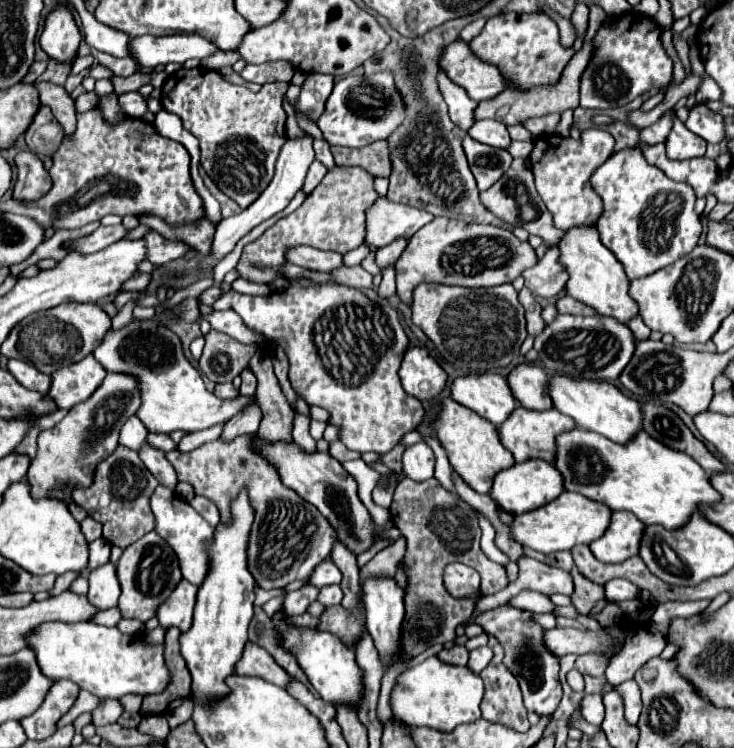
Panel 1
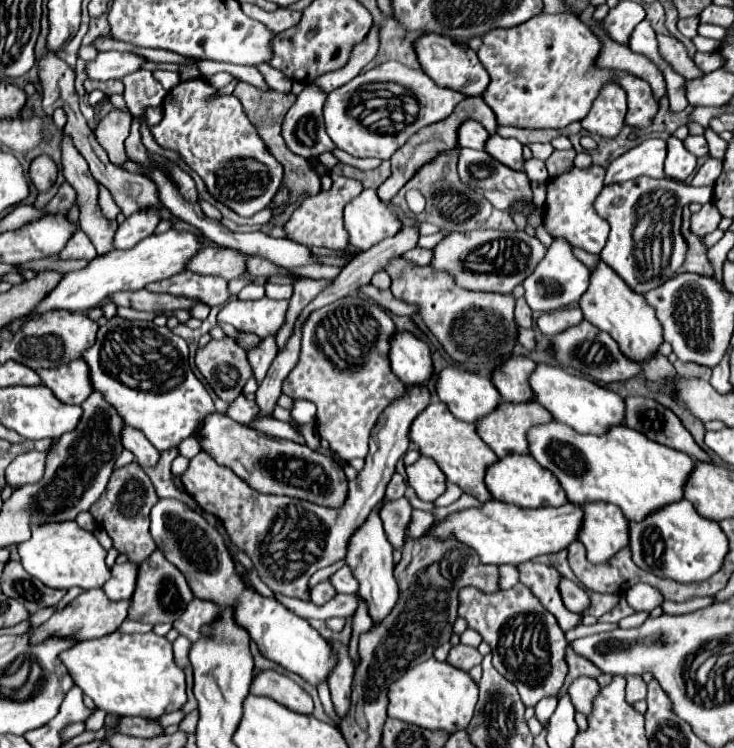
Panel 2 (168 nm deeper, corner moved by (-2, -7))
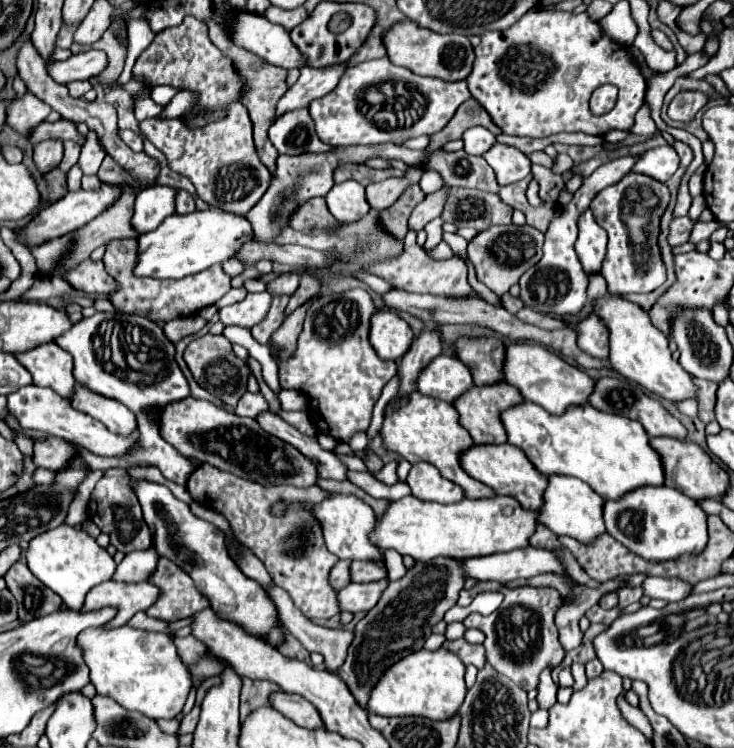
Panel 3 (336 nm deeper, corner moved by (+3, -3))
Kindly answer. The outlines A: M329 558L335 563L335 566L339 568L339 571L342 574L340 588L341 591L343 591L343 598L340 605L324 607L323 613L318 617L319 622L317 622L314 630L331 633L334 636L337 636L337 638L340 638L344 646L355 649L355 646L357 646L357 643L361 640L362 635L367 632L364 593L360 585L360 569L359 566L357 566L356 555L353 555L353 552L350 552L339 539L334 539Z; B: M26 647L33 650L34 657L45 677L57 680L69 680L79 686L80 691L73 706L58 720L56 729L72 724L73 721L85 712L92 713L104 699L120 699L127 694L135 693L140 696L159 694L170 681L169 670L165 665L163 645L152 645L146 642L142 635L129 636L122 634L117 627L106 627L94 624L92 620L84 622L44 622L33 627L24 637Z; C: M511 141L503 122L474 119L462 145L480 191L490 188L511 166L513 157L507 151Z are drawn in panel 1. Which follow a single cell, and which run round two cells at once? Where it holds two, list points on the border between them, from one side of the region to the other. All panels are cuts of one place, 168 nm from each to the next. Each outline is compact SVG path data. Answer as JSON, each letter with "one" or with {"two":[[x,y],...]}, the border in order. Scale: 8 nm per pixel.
{"A":{"two":[[361,588],[355,605],[351,608],[340,605]]},"B":{"two":[[80,690],[86,689],[104,698]]},"C":{"two":[[467,135],[482,143],[506,149]]}}

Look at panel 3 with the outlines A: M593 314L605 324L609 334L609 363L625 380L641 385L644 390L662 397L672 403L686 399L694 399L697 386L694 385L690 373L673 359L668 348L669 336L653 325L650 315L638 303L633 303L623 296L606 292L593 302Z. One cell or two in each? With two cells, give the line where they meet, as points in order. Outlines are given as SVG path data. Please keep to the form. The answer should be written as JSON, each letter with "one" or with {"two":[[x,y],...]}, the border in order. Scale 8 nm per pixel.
{"A":"one"}

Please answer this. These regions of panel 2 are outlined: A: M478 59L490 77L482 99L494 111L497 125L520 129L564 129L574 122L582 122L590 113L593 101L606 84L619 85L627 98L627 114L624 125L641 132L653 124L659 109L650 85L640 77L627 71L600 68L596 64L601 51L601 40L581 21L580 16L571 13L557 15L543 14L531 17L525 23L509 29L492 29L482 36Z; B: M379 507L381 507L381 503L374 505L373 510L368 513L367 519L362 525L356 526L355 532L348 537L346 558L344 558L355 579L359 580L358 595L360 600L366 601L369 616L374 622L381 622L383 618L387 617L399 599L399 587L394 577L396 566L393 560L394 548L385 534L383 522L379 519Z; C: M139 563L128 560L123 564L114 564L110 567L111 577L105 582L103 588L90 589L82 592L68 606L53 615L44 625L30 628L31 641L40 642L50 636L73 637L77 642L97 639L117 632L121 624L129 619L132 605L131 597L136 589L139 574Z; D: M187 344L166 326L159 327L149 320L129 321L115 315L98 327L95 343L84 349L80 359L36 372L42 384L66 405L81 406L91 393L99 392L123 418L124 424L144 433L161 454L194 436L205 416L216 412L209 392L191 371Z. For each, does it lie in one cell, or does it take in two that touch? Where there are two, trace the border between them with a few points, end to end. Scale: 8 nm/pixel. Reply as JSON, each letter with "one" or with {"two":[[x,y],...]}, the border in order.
{"A":"one","B":"one","C":{"two":[[103,588],[102,590],[113,600],[124,598],[130,600]]},"D":{"two":[[80,359],[87,366],[87,378],[93,391]]}}

